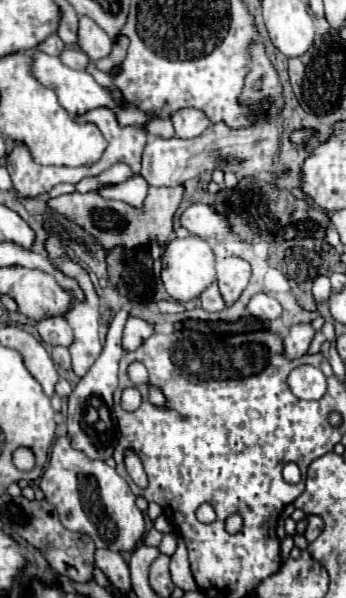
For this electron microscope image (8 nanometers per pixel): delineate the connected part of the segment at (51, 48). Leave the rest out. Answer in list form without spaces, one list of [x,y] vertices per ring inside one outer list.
[[[53,34],[41,46],[37,46],[37,50],[45,52],[45,54],[51,54],[51,56],[59,56],[65,50],[65,44],[61,42],[61,38],[57,34]]]

